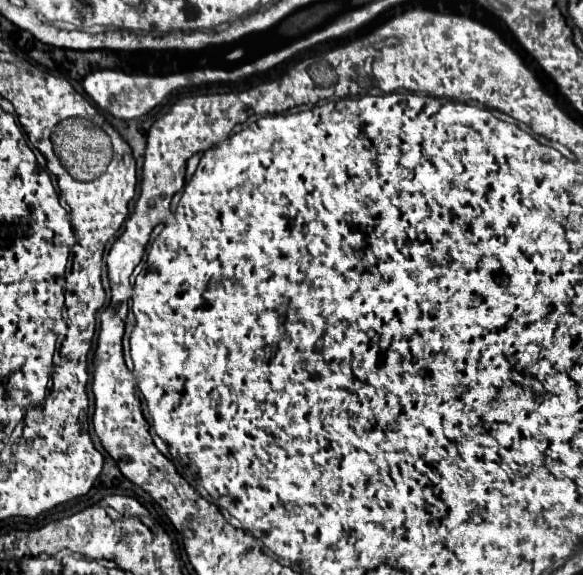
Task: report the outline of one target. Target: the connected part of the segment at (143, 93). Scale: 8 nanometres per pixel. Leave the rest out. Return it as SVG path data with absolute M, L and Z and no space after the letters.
M97 70L85 76L83 90L91 96L91 100L111 116L119 120L138 119L147 115L155 106L162 104L175 90L189 84L187 74L169 74L169 76L147 76L147 74L125 74L115 70Z

